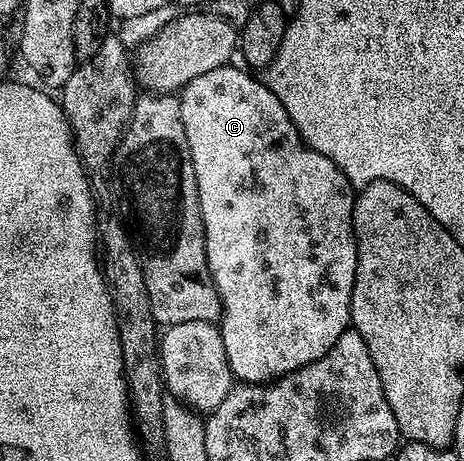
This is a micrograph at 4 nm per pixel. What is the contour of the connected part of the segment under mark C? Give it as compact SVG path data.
M229 64L222 68L214 68L214 72L202 72L202 76L194 76L194 80L184 85L178 97L182 112L182 128L186 128L186 140L198 184L198 204L204 225L206 264L220 297L221 311L218 325L222 345L226 347L226 360L230 364L232 377L237 383L263 384L274 382L277 378L326 356L326 352L334 348L338 336L342 336L342 332L350 328L352 321L350 300L354 292L356 275L356 233L352 227L356 194L350 180L346 180L346 176L336 167L334 160L326 160L322 152L314 152L314 148L310 148L301 140L298 128L290 120L286 108L282 108L282 100L278 100L278 96L274 96L274 92L270 92L270 88L265 86L259 77L253 76L247 69L244 70L239 70L236 64Z

